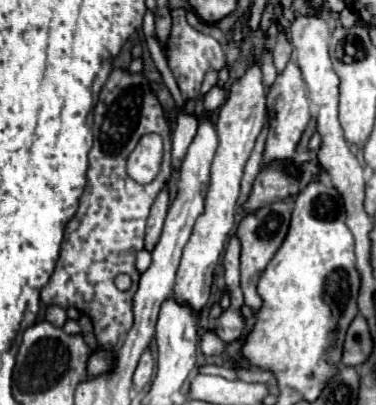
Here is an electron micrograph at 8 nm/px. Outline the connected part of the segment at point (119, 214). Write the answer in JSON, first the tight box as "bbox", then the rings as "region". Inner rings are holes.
{"bbox":[41,69,171,351],"region":[[[113,69],[107,83],[101,89],[99,101],[93,109],[93,147],[89,151],[87,187],[79,199],[79,207],[71,221],[67,221],[59,261],[49,283],[41,289],[41,301],[45,305],[59,305],[63,309],[75,307],[85,313],[95,329],[99,347],[113,351],[133,325],[131,301],[137,291],[139,273],[135,269],[135,253],[143,249],[145,221],[149,209],[159,191],[171,177],[171,131],[163,115],[163,109],[153,95],[147,79],[137,73],[131,75],[123,69]],[[145,133],[157,133],[163,137],[163,167],[157,179],[149,185],[139,185],[129,179],[125,163],[137,141]],[[117,275],[129,275],[133,285],[127,291],[115,287]]]}

